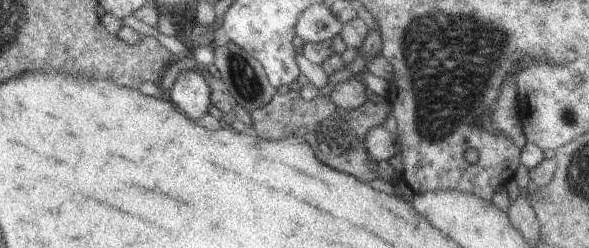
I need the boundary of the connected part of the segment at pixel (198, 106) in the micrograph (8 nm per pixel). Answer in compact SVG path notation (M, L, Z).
M186 70L180 72L173 83L173 88L167 91L167 99L177 111L198 123L212 103L208 81L197 70Z

